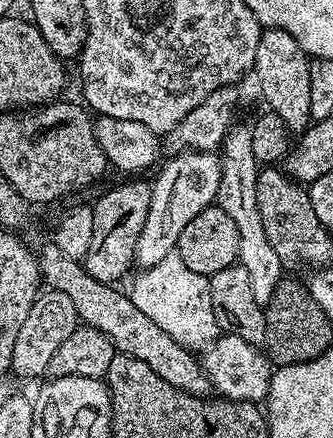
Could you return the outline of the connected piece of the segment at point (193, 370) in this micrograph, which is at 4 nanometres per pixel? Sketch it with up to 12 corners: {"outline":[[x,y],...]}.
{"outline":[[52,242],[44,287],[67,294],[78,321],[105,333],[163,382],[210,395],[200,359],[155,326],[132,295],[91,278]]}

